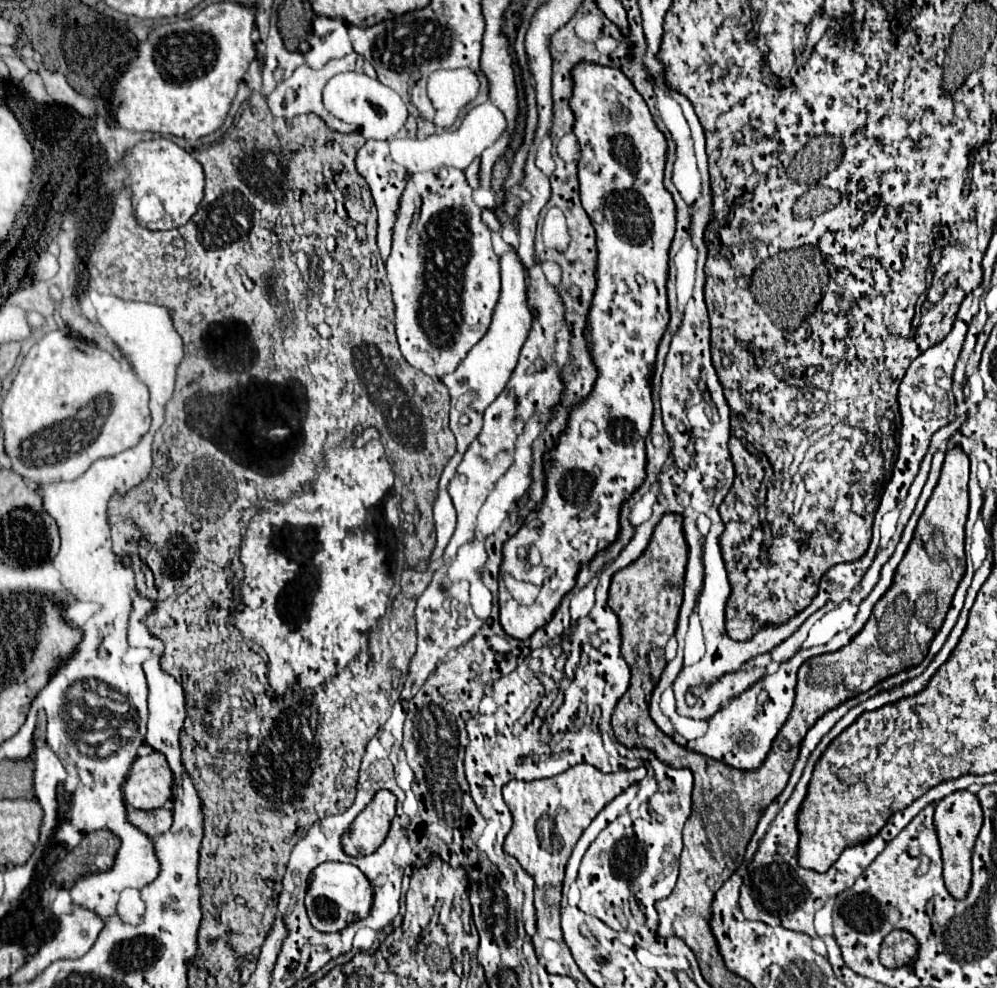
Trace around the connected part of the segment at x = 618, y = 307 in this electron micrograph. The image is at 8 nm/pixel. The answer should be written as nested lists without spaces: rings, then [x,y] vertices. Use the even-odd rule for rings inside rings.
[[[578,63],[574,69],[572,69],[572,77],[574,77],[574,93],[572,93],[572,101],[570,101],[570,107],[574,111],[574,117],[576,117],[576,123],[574,123],[574,135],[582,147],[582,157],[578,161],[578,179],[580,179],[580,199],[582,199],[582,205],[588,207],[592,213],[594,209],[602,209],[604,211],[604,221],[602,225],[596,225],[596,237],[598,237],[598,271],[596,271],[596,277],[598,277],[598,287],[596,287],[596,293],[594,293],[594,299],[592,299],[592,309],[588,313],[588,329],[586,329],[586,337],[588,337],[588,345],[590,345],[590,353],[592,353],[592,359],[598,367],[598,379],[594,383],[594,391],[590,393],[590,397],[578,405],[574,405],[572,409],[572,415],[568,419],[568,429],[566,433],[560,437],[558,445],[554,451],[550,451],[546,455],[546,497],[540,505],[540,511],[532,511],[522,529],[510,537],[506,543],[504,543],[504,561],[502,561],[502,573],[508,573],[512,575],[514,579],[518,581],[530,581],[534,583],[536,587],[540,587],[540,593],[536,597],[536,601],[532,605],[520,605],[512,595],[510,591],[506,589],[506,585],[502,583],[500,585],[500,623],[504,627],[504,631],[514,637],[514,639],[530,639],[534,631],[538,631],[540,627],[544,627],[550,617],[554,615],[554,611],[558,611],[560,607],[560,601],[566,593],[570,593],[574,587],[576,587],[576,577],[580,573],[580,569],[584,565],[588,565],[600,551],[604,551],[606,547],[610,547],[618,533],[620,533],[620,509],[624,505],[624,501],[644,483],[646,479],[646,435],[650,433],[650,427],[652,427],[652,415],[654,415],[654,407],[652,407],[652,387],[650,387],[650,375],[652,375],[652,365],[656,361],[656,353],[658,353],[658,345],[660,345],[660,339],[664,337],[666,333],[666,327],[668,327],[668,321],[670,321],[670,311],[668,311],[668,293],[666,293],[666,281],[668,281],[668,253],[670,253],[670,245],[672,245],[672,239],[674,239],[674,233],[676,233],[676,205],[674,205],[674,199],[670,195],[670,191],[664,187],[664,165],[666,165],[666,157],[668,157],[668,141],[664,137],[664,133],[656,127],[654,119],[652,119],[652,113],[648,109],[648,105],[644,103],[644,99],[640,97],[640,93],[634,89],[634,85],[626,79],[626,75],[620,71],[620,69],[612,69],[612,67],[602,67],[602,65],[594,65],[594,63]],[[584,421],[592,421],[596,427],[598,427],[598,433],[596,437],[588,439],[580,433],[580,425]],[[524,547],[524,549],[530,549],[530,547],[538,547],[540,549],[540,555],[542,555],[542,561],[540,565],[530,565],[528,559],[520,559],[518,557],[518,549]]]

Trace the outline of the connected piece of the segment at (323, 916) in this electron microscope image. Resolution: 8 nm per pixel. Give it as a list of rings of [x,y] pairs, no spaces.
[[[322,863],[312,871],[308,893],[306,893],[306,909],[310,923],[322,933],[338,933],[348,927],[352,921],[366,919],[374,905],[374,891],[366,875],[348,863]]]

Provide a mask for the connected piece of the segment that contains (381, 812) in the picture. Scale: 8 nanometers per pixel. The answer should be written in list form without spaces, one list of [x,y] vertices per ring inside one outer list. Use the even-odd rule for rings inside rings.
[[[378,791],[372,803],[354,819],[350,829],[342,835],[342,847],[352,857],[374,853],[388,837],[390,823],[396,817],[396,795]]]

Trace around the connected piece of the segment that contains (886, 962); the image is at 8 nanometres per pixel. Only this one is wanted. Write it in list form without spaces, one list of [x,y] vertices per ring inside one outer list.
[[[892,931],[884,943],[882,943],[882,951],[880,951],[880,963],[884,967],[904,967],[914,963],[914,955],[918,955],[918,941],[914,939],[914,935],[910,935],[910,931]]]

